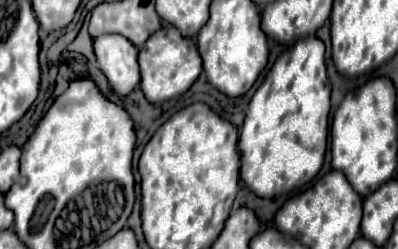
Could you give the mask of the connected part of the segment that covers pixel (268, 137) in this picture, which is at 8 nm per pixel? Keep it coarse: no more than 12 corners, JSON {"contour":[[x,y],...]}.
{"contour":[[324,42],[280,54],[240,130],[260,198],[306,186],[328,146]]}

